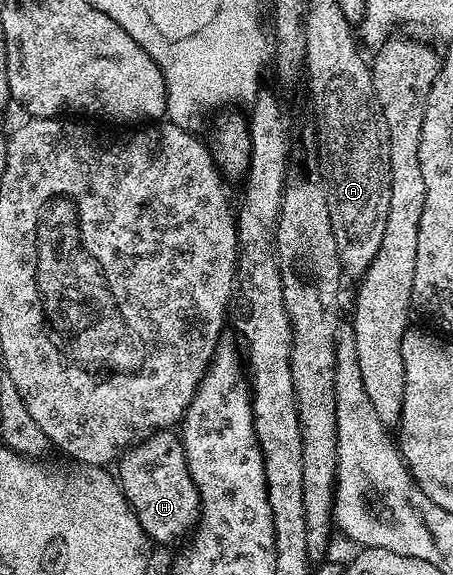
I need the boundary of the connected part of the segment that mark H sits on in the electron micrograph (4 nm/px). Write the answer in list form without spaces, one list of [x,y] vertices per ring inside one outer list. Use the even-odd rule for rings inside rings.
[[[176,432],[150,433],[132,449],[126,449],[116,462],[115,477],[150,542],[169,545],[194,532],[201,515],[201,496],[191,479],[181,438]]]

